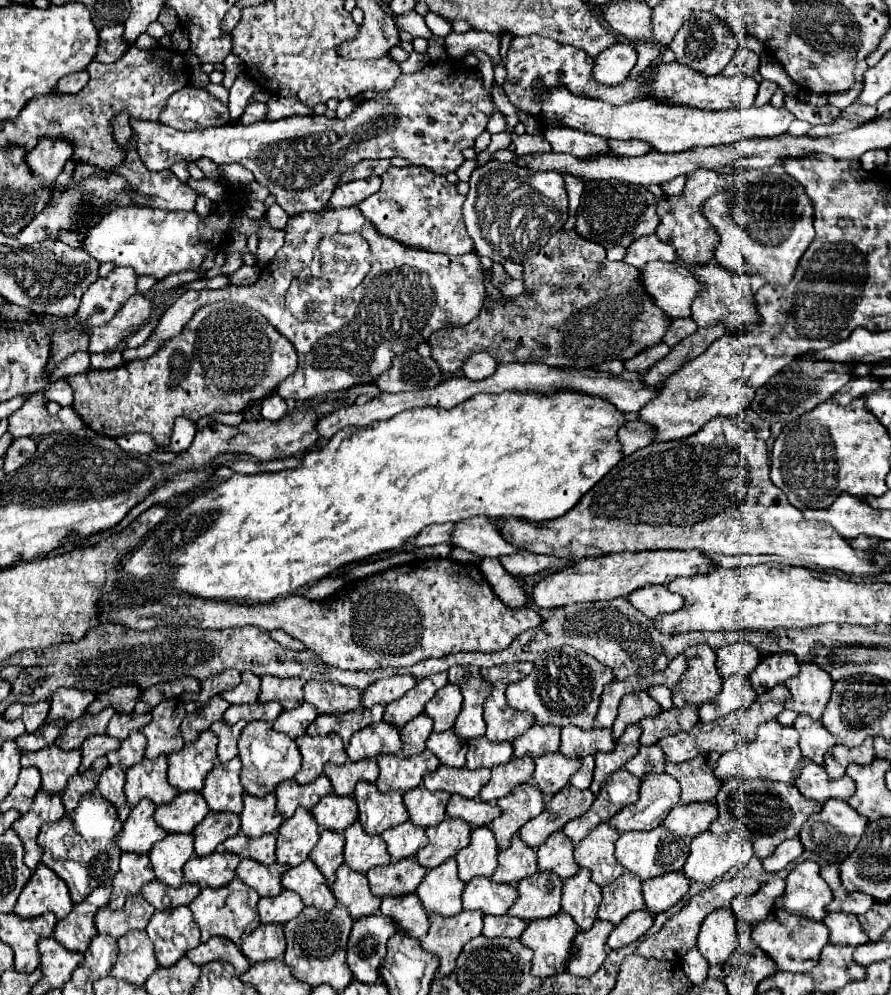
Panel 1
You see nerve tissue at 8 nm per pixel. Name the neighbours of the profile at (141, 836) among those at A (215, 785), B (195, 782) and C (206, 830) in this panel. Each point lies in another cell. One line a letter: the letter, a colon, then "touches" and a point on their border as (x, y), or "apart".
A: apart
B: apart
C: apart

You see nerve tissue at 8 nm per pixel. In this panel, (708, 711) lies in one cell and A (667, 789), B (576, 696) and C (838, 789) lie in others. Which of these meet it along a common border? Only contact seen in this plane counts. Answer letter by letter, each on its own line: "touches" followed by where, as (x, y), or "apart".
A: apart
B: apart
C: apart

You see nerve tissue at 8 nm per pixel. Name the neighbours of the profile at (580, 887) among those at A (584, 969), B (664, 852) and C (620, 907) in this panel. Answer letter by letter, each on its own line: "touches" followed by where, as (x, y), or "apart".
A: touches (590, 928)
B: apart
C: touches (600, 902)

